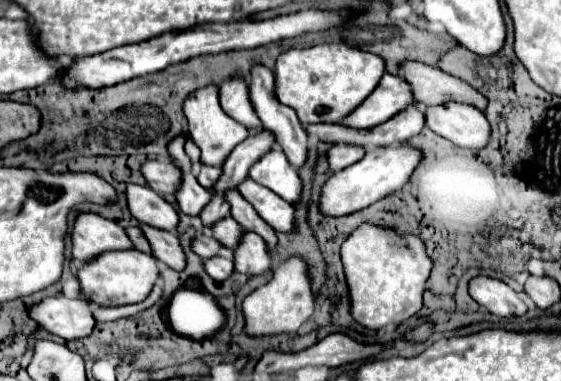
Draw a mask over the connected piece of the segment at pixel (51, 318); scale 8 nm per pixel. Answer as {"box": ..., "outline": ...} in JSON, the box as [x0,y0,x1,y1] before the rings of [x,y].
{"box":[29,295,95,339],"outline":[[[63,295],[47,297],[41,303],[29,307],[31,317],[45,331],[63,339],[89,337],[95,329],[95,317],[87,299],[67,299]]]}

